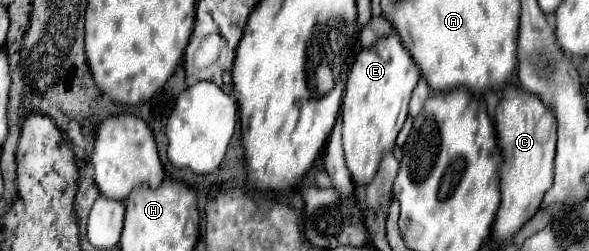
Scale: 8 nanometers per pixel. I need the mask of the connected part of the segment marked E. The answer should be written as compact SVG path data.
M396 31L380 39L374 47L362 49L358 53L346 83L346 95L342 105L342 139L346 163L354 183L368 185L374 179L386 151L394 149L396 137L408 115L411 93L420 77L419 68L400 43L400 35L396 35Z

